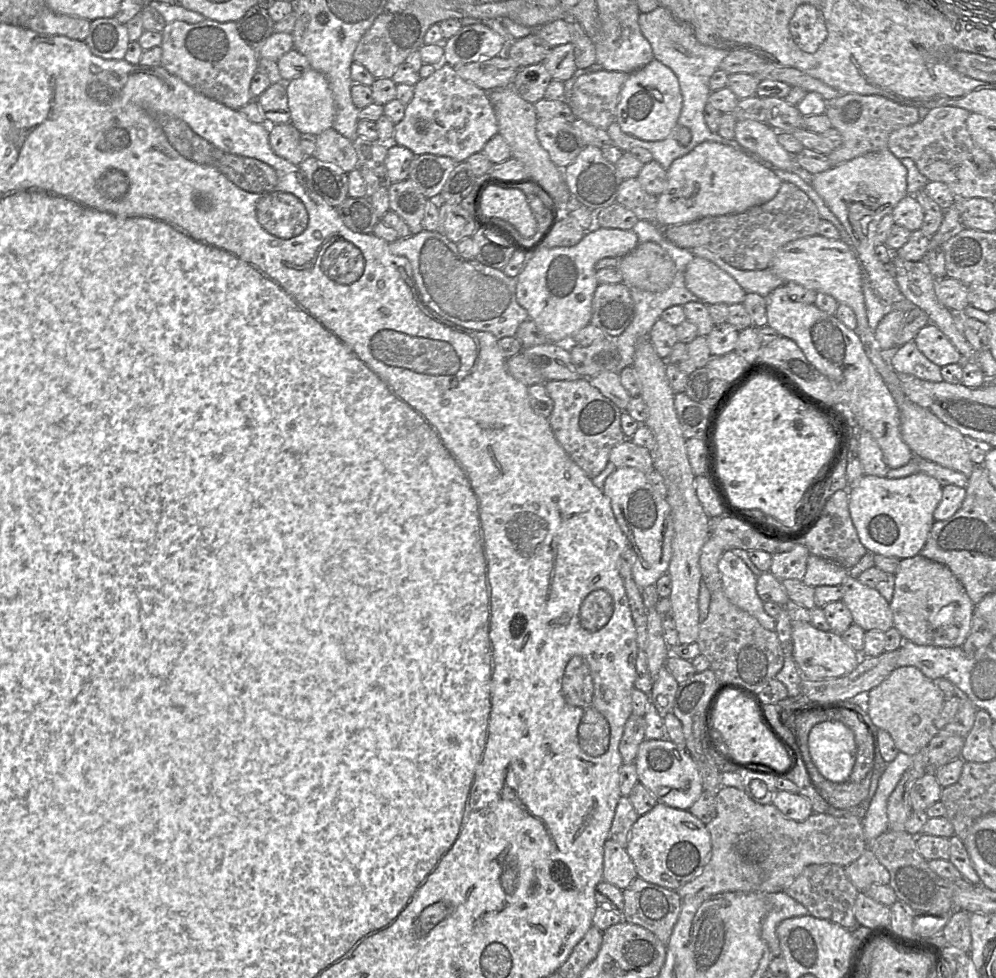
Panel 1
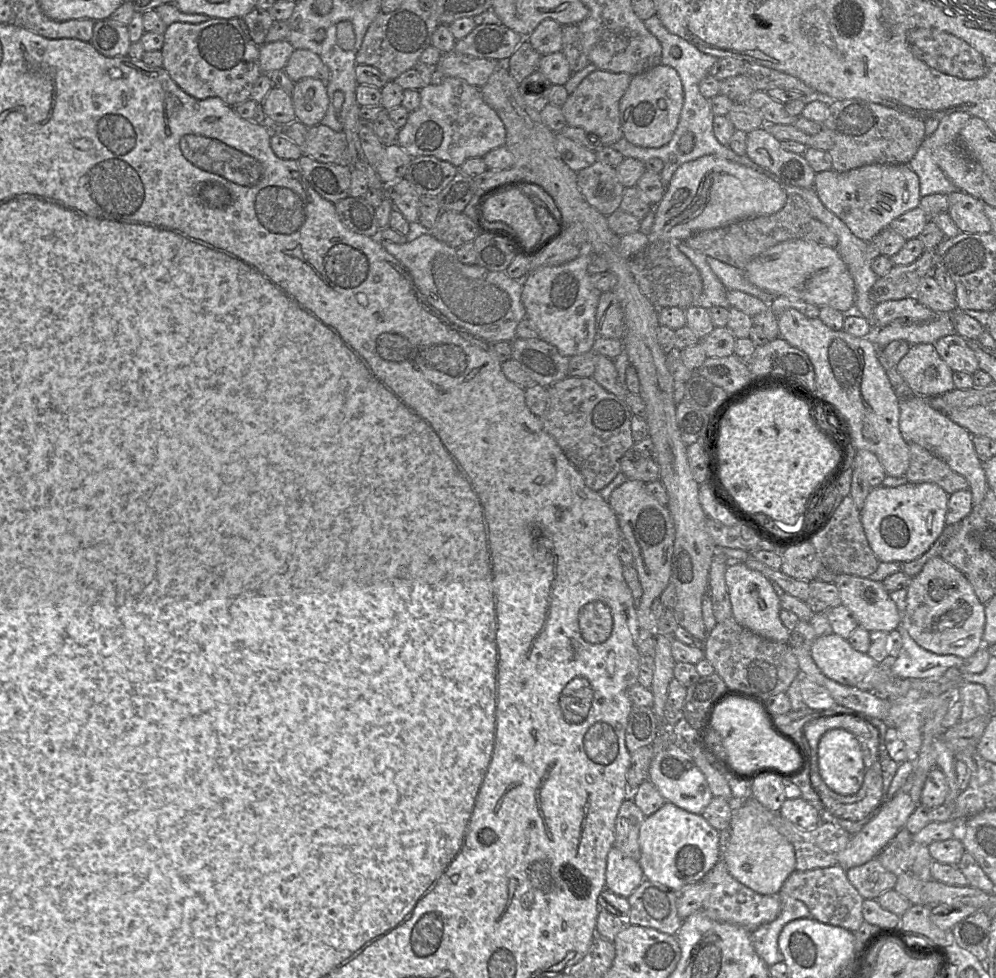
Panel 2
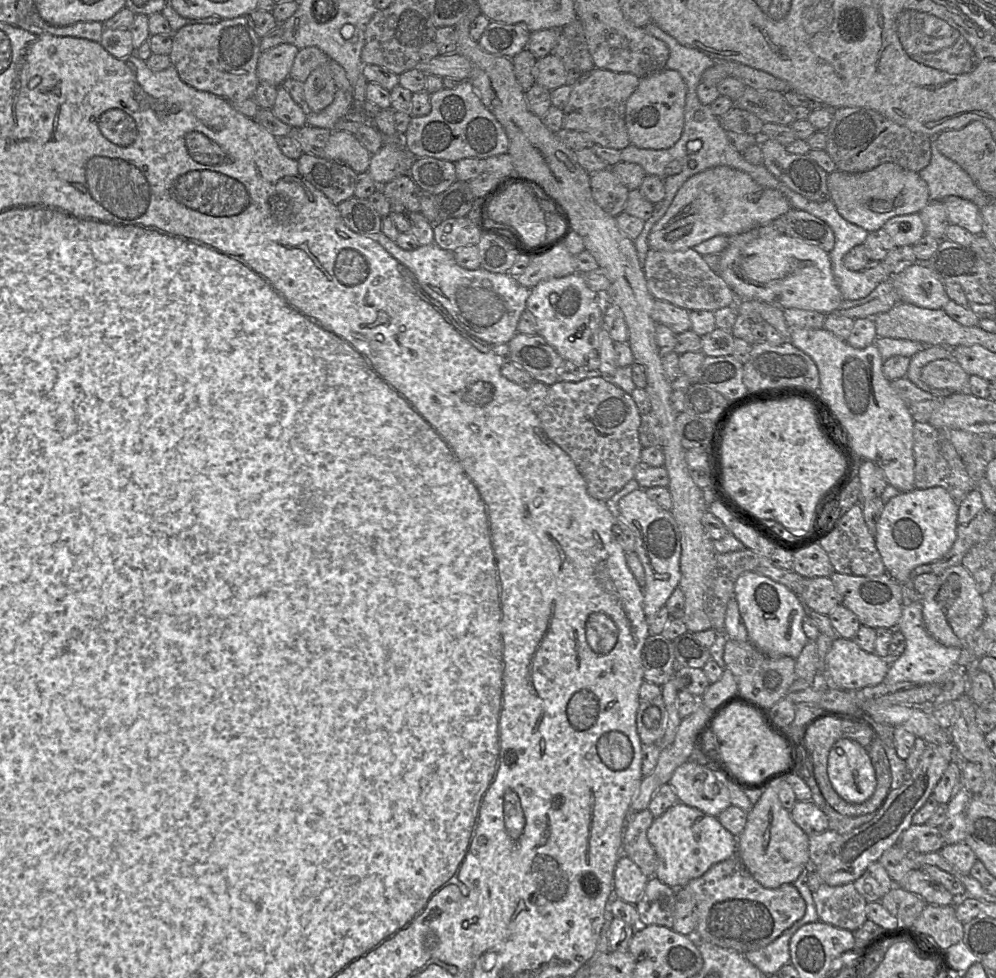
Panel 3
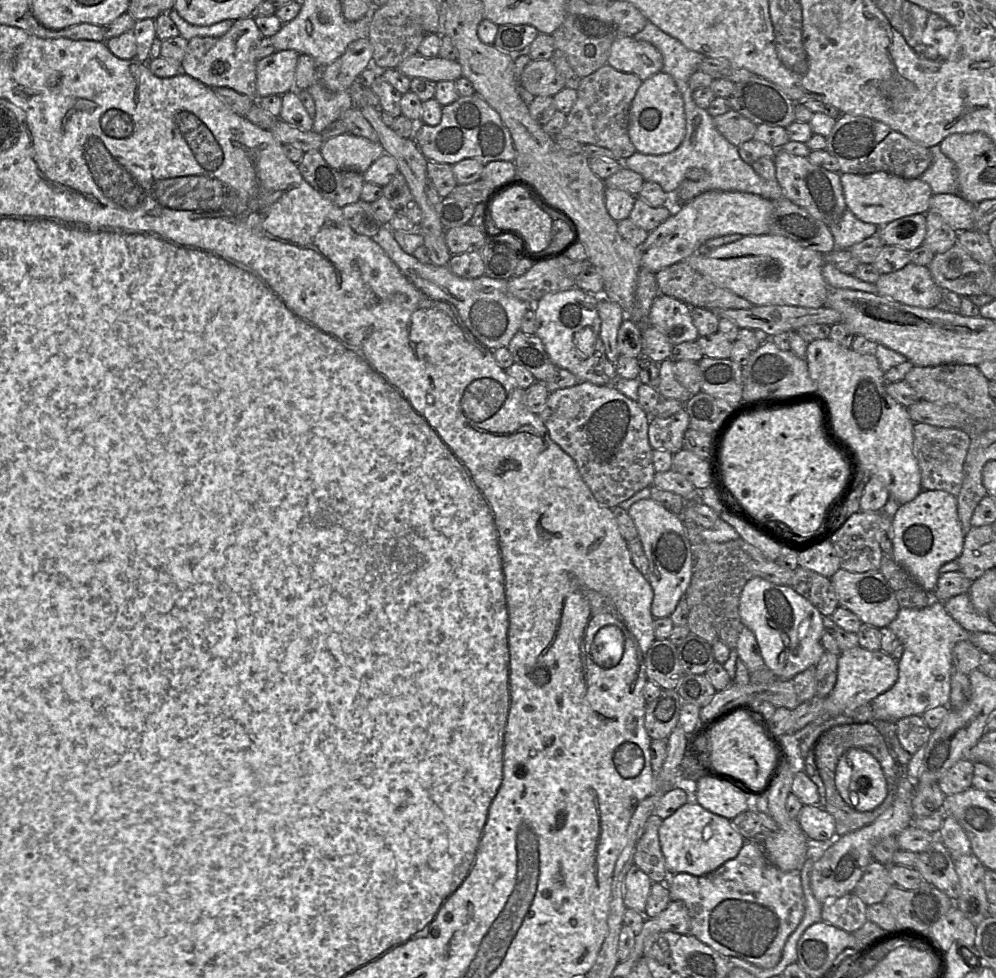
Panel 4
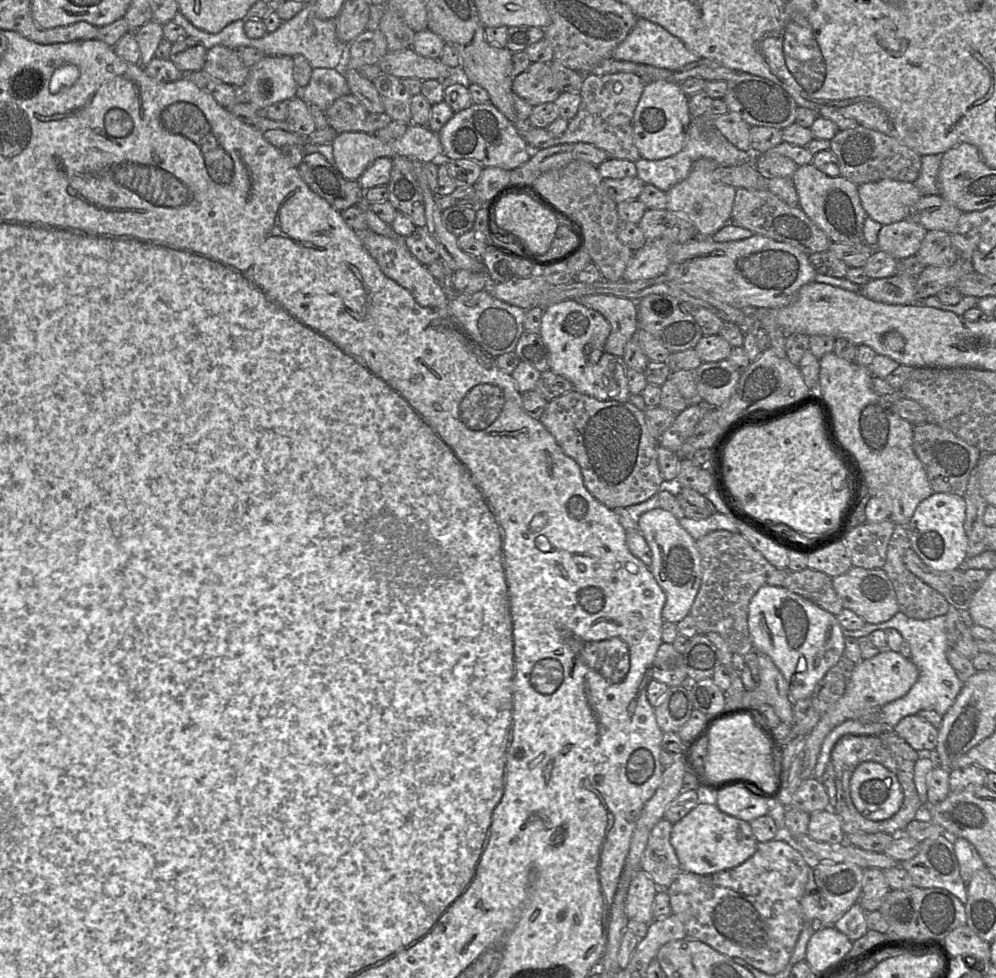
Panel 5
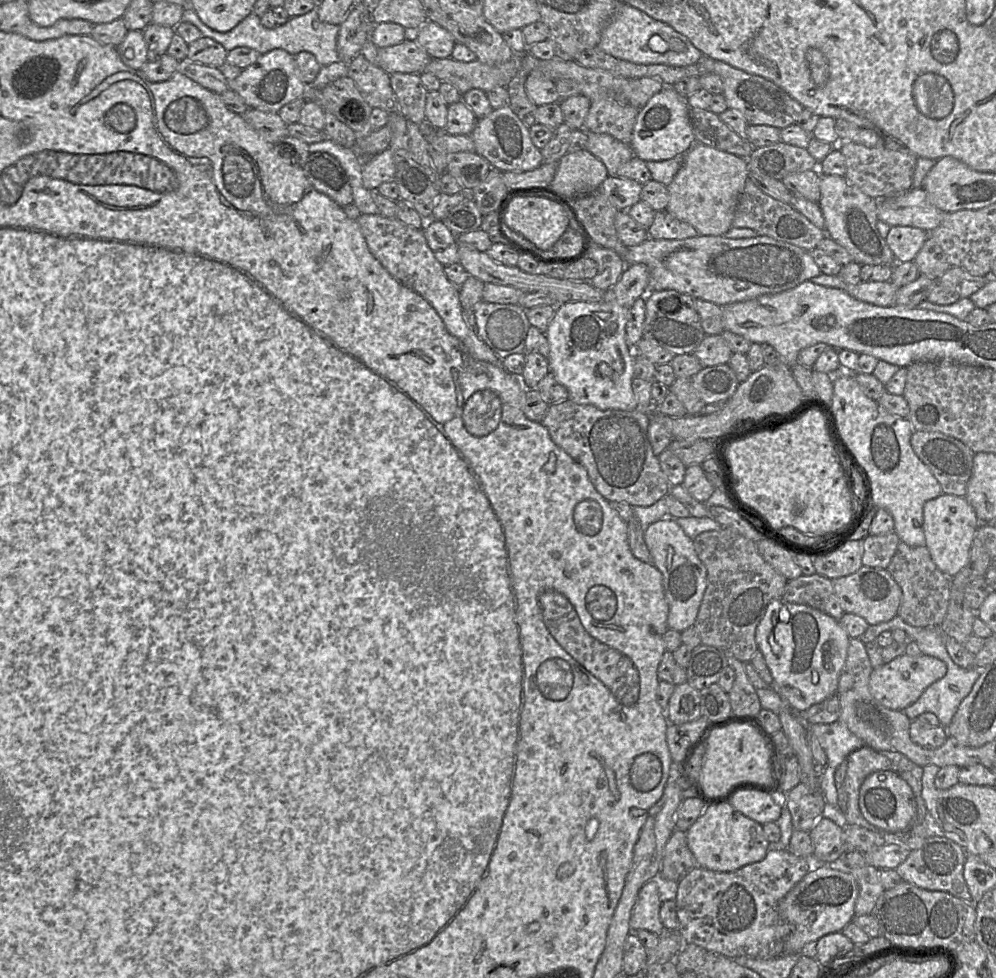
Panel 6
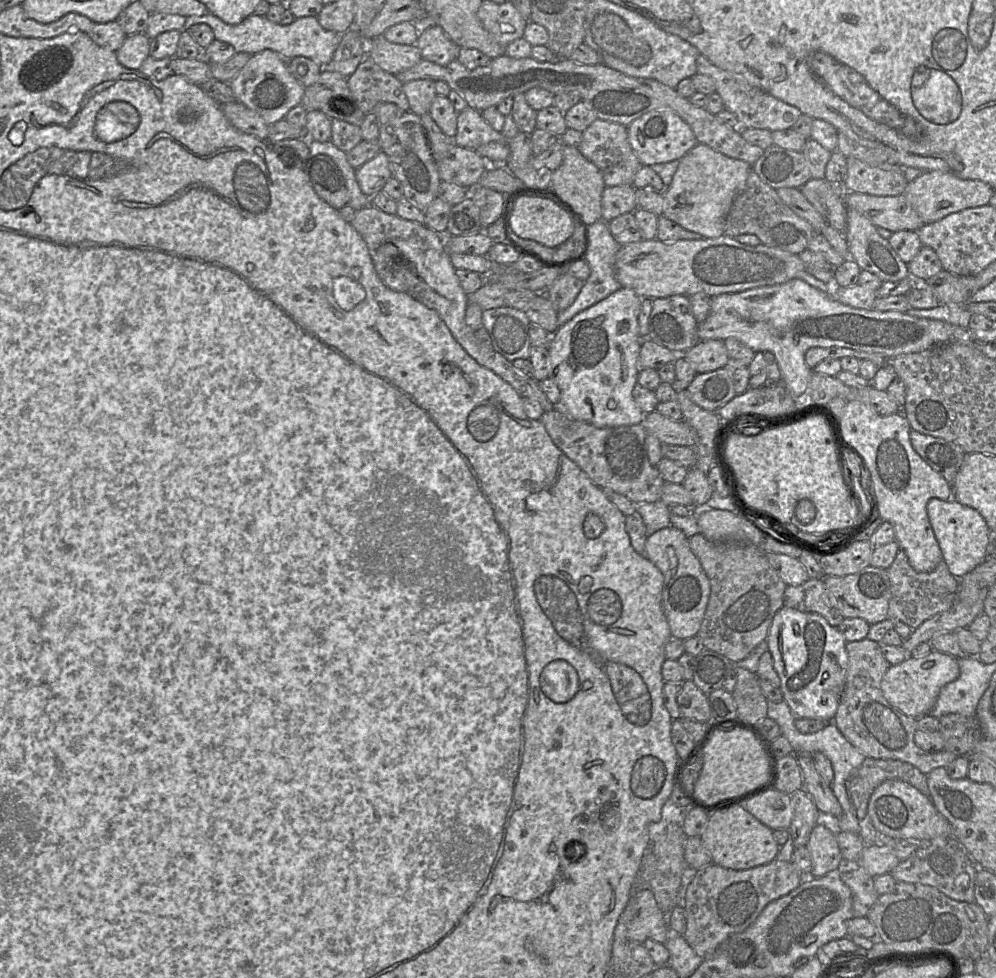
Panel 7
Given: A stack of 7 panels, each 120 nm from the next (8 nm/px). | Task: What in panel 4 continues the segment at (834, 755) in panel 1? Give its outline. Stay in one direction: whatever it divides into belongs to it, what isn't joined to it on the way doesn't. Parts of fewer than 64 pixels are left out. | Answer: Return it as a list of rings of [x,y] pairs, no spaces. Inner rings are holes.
[[[851,748],[840,757],[835,784],[843,800],[860,812],[874,810],[888,794],[880,763],[861,748]]]

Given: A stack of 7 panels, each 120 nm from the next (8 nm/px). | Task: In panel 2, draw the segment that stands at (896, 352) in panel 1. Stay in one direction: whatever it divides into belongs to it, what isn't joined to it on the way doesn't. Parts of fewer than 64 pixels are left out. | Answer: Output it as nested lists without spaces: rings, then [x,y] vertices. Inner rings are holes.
[[[933,344],[911,345],[896,368],[909,387],[923,397],[941,395],[955,389],[954,371],[939,356]],[[931,366],[938,371],[935,378],[926,376],[926,369]]]

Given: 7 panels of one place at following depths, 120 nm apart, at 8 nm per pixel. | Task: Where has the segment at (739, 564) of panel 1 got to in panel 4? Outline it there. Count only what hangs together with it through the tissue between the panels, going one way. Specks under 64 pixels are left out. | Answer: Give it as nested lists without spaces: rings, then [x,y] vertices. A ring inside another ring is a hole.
[[[753,577],[741,592],[739,616],[742,624],[753,632],[766,666],[778,679],[792,680],[798,673],[814,667],[825,651],[821,644],[825,630],[823,615],[790,586]]]

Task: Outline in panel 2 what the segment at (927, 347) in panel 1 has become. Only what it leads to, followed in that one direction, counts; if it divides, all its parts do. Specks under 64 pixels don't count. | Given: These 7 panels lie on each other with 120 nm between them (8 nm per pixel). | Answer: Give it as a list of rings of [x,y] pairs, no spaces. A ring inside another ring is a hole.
[[[956,332],[938,339],[934,344],[939,356],[953,371],[970,373],[979,370],[978,360],[967,341]]]

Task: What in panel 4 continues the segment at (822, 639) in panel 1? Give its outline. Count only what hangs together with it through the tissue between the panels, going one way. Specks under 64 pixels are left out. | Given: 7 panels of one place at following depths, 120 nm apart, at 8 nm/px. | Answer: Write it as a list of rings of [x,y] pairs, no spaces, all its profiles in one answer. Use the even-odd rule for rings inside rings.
[[[861,647],[844,650],[838,656],[837,681],[830,699],[842,711],[853,711],[870,704],[880,694],[893,687],[898,675],[898,661],[881,650],[869,651]]]

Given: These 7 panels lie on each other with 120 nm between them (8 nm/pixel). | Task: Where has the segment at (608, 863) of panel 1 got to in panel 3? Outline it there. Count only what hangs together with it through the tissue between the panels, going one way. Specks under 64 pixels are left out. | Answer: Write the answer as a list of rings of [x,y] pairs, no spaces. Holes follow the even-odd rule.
[[[620,855],[614,870],[614,896],[636,905],[645,890],[648,879],[649,877],[628,856]]]

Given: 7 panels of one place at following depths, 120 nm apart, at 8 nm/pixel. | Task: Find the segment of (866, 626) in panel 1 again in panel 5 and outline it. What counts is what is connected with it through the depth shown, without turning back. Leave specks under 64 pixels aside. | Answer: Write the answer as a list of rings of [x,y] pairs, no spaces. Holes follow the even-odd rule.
[[[852,566],[846,573],[832,578],[832,585],[842,602],[843,608],[854,612],[866,623],[886,622],[900,611],[895,590],[882,568],[865,569]]]

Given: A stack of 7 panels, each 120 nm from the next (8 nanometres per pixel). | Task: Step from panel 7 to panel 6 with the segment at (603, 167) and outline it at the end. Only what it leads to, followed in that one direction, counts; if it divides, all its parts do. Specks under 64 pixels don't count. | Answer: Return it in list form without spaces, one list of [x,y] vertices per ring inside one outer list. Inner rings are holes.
[[[587,132],[587,138],[586,150],[605,165],[608,176],[618,177],[618,169],[635,156],[629,144],[609,134]]]

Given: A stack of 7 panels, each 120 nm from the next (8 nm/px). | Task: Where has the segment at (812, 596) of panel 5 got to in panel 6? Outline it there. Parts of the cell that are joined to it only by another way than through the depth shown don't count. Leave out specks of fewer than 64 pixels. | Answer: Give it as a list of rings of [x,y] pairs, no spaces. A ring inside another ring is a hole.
[[[818,573],[788,580],[782,599],[818,609],[837,621],[846,613],[834,591],[832,580]]]

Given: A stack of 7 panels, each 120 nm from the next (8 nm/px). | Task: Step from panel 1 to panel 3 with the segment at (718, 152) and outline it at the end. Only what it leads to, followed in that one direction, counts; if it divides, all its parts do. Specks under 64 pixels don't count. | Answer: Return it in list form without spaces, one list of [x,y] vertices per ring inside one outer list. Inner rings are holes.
[[[716,166],[691,176],[677,191],[662,218],[652,227],[648,237],[649,249],[675,252],[692,249],[715,236],[733,236],[763,226],[786,214],[792,208],[788,199],[778,190],[763,187],[751,176],[729,166]]]

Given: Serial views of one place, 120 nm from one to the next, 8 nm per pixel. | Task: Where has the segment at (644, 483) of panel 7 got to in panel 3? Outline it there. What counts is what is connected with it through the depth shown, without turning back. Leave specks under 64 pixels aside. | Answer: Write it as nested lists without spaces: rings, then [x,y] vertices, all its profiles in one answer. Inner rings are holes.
[[[598,372],[579,382],[556,382],[548,386],[543,409],[537,414],[547,436],[574,462],[586,482],[589,495],[600,501],[608,501],[630,480],[641,462],[642,446],[638,429],[641,414],[630,394],[611,383]]]

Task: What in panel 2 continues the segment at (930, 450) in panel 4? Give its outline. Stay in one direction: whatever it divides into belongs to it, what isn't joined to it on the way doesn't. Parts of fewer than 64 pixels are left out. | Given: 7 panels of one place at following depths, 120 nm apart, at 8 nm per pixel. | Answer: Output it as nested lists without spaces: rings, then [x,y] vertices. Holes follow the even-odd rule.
[[[908,443],[909,468],[906,472],[910,483],[934,483],[950,495],[969,489],[965,477],[953,471],[949,465],[916,443]]]

